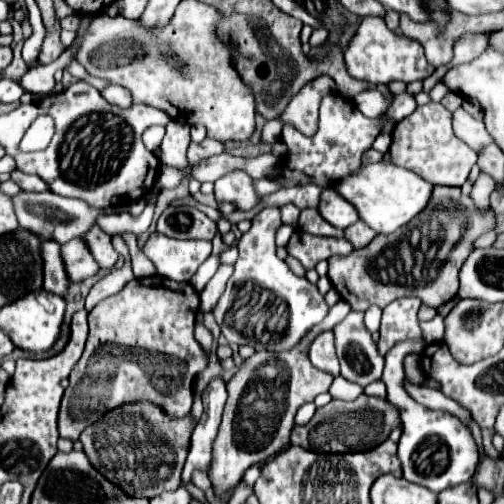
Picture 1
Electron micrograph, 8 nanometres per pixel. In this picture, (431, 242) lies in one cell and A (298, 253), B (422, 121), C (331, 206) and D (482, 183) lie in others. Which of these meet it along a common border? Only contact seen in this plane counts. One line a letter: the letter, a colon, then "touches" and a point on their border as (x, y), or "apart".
A: touches (339, 254)
B: touches (446, 185)
C: apart
D: touches (478, 206)

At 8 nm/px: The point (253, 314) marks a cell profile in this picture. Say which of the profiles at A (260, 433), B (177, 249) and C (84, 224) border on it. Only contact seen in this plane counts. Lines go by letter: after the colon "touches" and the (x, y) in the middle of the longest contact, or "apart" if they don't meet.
A: touches (299, 341)
B: apart
C: apart

